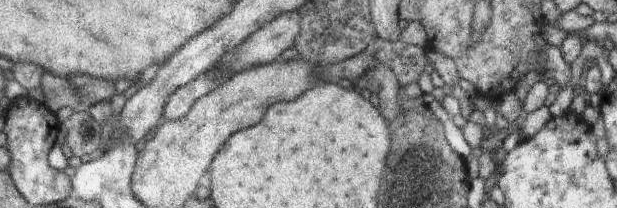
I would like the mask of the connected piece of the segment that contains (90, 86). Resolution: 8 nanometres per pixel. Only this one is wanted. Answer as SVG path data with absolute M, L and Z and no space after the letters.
M48 72L41 83L47 99L43 104L58 114L65 108L76 113L87 112L95 104L109 102L117 95L116 81L93 79L83 74L61 76Z

